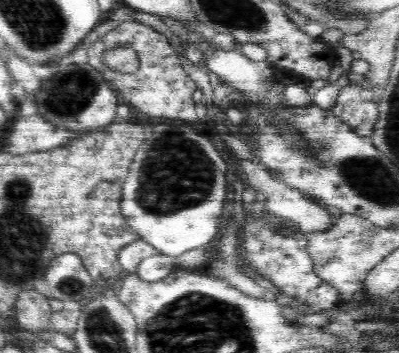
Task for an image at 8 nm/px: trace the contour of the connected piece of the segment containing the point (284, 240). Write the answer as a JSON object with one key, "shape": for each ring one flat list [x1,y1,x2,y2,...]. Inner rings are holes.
{"shape":[[247,218,245,230,243,230,245,232,245,248,247,248,249,262,253,262,257,272,263,274,265,278,269,278,287,296,295,296,297,300,307,302,313,314,317,314,315,310,319,310,319,308,326,309,331,308,331,306,338,306,337,289,331,287,313,273,311,257,307,253,305,234,277,236,277,234,271,234,273,229,274,227,265,230,261,220,253,222,253,220]]}

